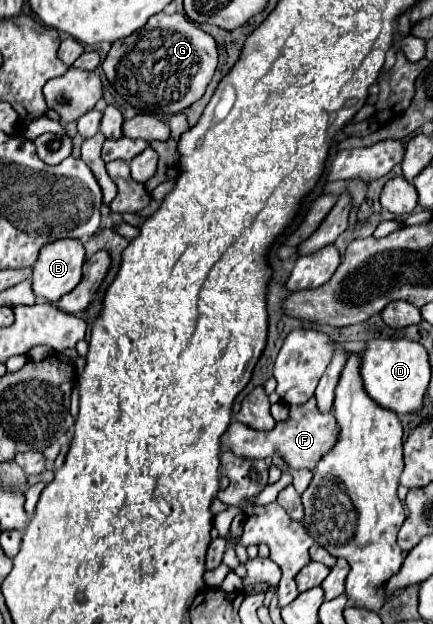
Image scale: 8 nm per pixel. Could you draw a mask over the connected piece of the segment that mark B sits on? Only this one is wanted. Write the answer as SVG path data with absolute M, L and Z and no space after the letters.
M77 238L45 244L33 266L33 292L39 300L57 302L81 280L85 248Z

